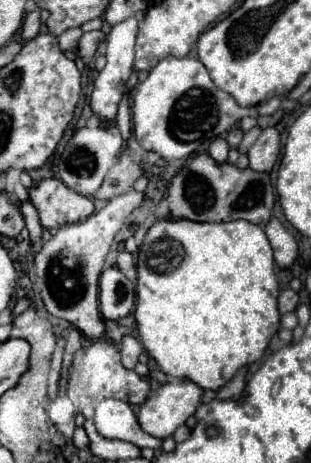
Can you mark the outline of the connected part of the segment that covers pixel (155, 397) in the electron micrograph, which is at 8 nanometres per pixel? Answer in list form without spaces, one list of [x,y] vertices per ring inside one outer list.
[[[176,379],[160,385],[140,405],[138,423],[152,437],[170,437],[202,403],[204,389],[190,379]]]

